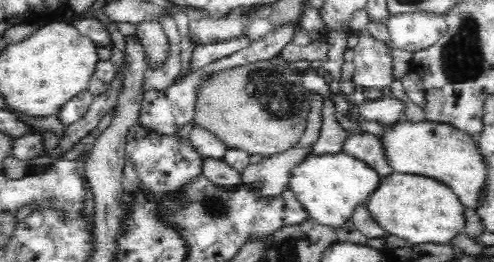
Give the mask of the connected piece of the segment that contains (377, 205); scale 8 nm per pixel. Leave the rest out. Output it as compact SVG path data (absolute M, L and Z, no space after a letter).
M394 172L382 181L377 191L366 201L366 206L386 234L397 235L411 246L450 243L456 235L465 233L465 205L449 185L432 177Z

